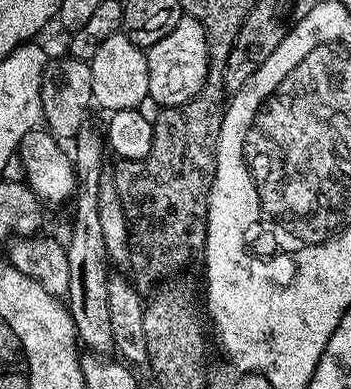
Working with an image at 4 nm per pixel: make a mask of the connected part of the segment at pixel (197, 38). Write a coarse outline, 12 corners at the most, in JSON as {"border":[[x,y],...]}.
{"border":[[183,16],[146,50],[149,101],[198,95],[210,71],[200,20]]}

